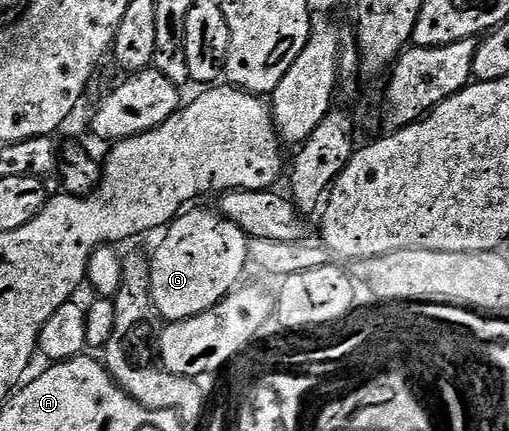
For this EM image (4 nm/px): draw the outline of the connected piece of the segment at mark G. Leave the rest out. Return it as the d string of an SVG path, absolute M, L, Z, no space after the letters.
M215 209L191 210L173 218L163 231L164 239L157 244L156 255L152 258L152 266L150 265L152 303L156 305L157 315L165 323L181 322L206 312L211 306L217 306L226 295L232 293L237 285L236 277L244 270L244 261L248 262L250 258L250 239L242 228L235 226Z

